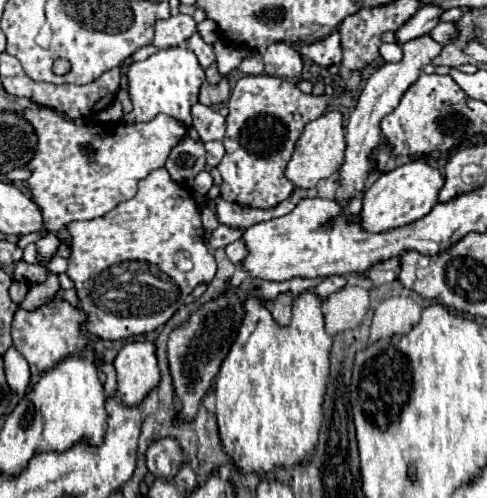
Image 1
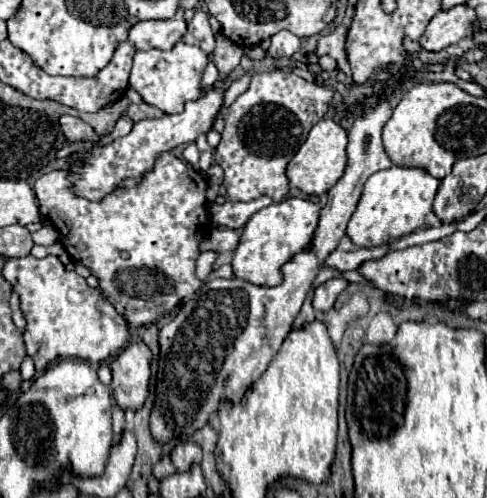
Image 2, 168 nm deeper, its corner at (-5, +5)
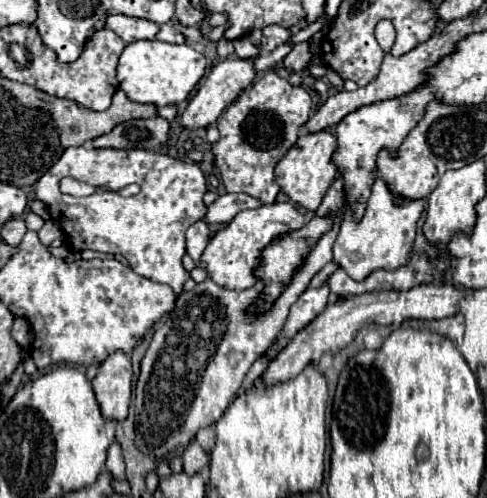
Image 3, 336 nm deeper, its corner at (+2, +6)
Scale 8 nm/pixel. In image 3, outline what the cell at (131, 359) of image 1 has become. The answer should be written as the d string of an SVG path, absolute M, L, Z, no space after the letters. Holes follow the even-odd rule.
M117 350L99 366L97 376L91 380L95 398L105 420L125 420L131 404L131 360L125 352Z

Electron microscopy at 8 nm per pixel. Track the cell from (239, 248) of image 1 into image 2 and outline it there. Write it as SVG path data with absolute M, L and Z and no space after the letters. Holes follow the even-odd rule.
M212 229L210 237L200 245L200 249L202 251L214 249L214 251L220 251L220 253L234 253L238 243L240 243L238 231L232 231L232 229Z

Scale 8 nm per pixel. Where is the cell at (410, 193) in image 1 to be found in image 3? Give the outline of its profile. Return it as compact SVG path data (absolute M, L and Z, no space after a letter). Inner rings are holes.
M377 178L371 188L367 212L361 218L361 222L355 222L351 218L351 212L345 214L345 220L333 246L333 262L357 282L365 280L375 270L397 270L405 266L413 250L415 226L421 212L423 212L423 200L405 202L395 194L391 194L385 182Z

